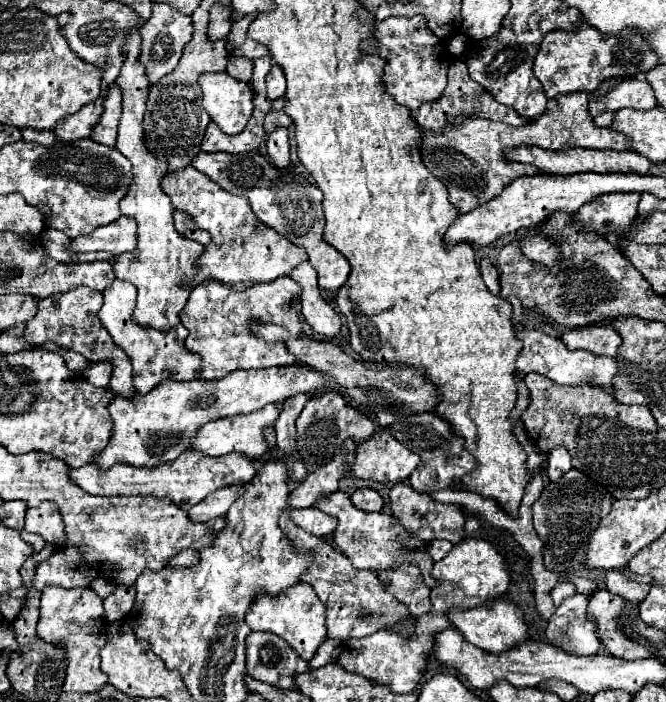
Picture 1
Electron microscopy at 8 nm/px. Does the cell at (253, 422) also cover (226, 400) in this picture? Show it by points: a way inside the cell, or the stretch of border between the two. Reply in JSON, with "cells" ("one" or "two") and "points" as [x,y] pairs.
{"cells":"two","points":[[191,442],[198,429],[201,429],[210,421],[217,421],[226,417],[233,417],[234,415],[253,413],[269,404],[277,404],[279,406]]}

